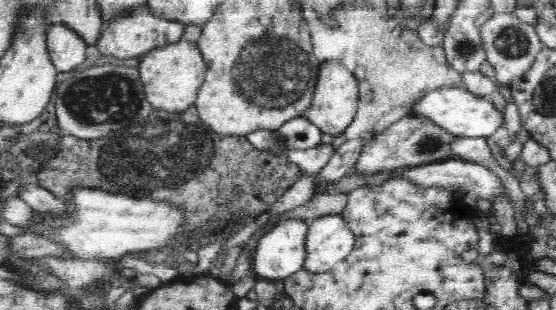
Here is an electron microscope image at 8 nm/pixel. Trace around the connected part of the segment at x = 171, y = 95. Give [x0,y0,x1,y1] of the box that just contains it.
[138,39,208,112]

